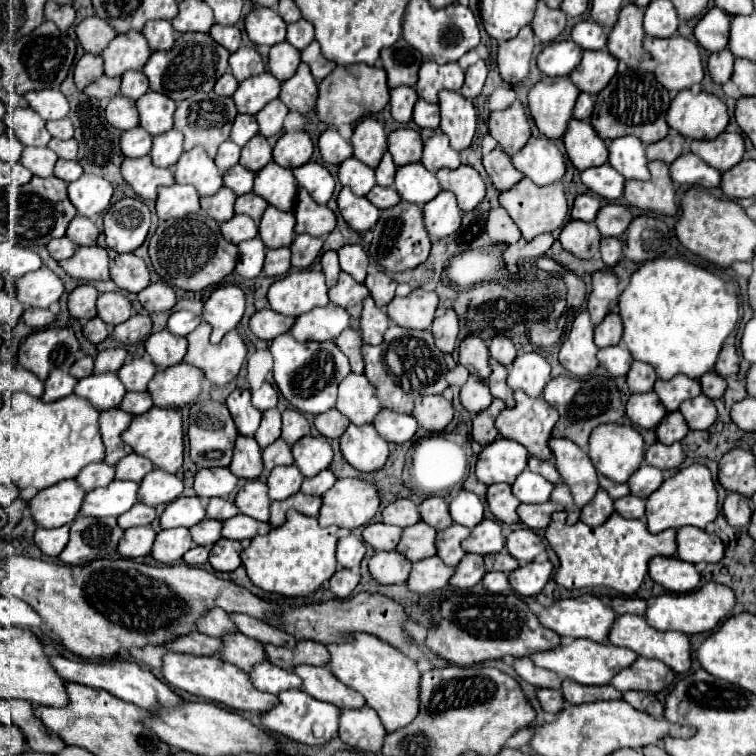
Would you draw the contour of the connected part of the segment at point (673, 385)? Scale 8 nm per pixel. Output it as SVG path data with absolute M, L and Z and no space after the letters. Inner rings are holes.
M677 374L671 380L657 380L653 390L661 398L661 404L665 406L667 412L679 410L681 402L685 402L685 400L695 398L695 396L701 394L699 380L691 380L685 374Z

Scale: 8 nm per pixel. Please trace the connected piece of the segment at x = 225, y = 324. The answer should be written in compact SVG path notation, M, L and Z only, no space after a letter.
M219 286L203 306L203 320L211 324L211 342L217 344L243 318L245 294L237 286Z

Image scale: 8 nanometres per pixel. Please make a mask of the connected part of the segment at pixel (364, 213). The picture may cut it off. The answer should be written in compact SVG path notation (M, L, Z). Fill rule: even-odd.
M343 188L339 192L337 204L339 204L341 216L345 218L345 222L357 232L371 230L375 222L379 220L379 208L373 206L367 198L355 196L349 188Z

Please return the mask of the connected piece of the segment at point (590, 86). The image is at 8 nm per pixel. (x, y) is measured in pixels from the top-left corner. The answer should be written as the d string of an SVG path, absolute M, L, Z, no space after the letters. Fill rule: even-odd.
M585 50L579 66L569 74L571 82L587 94L599 94L617 72L617 58L607 50Z

